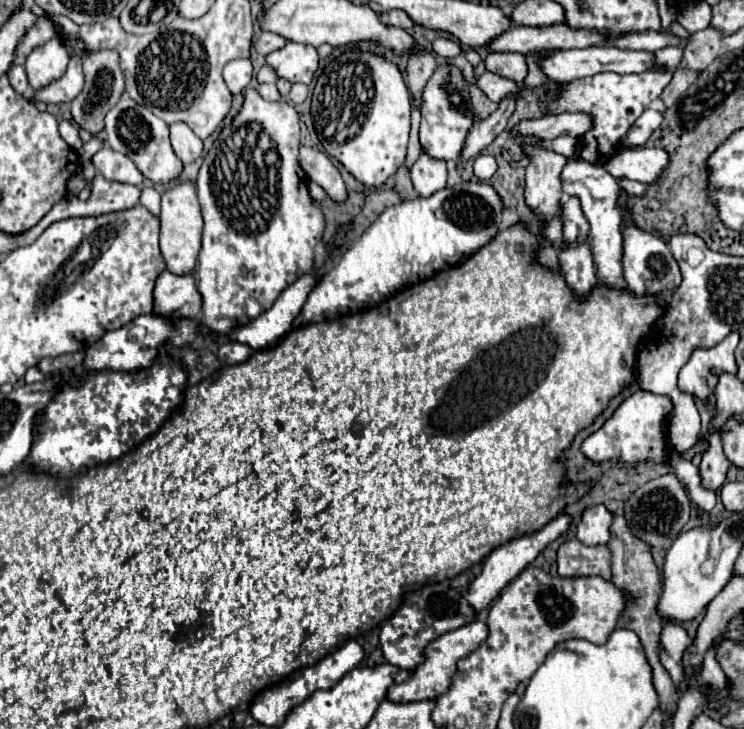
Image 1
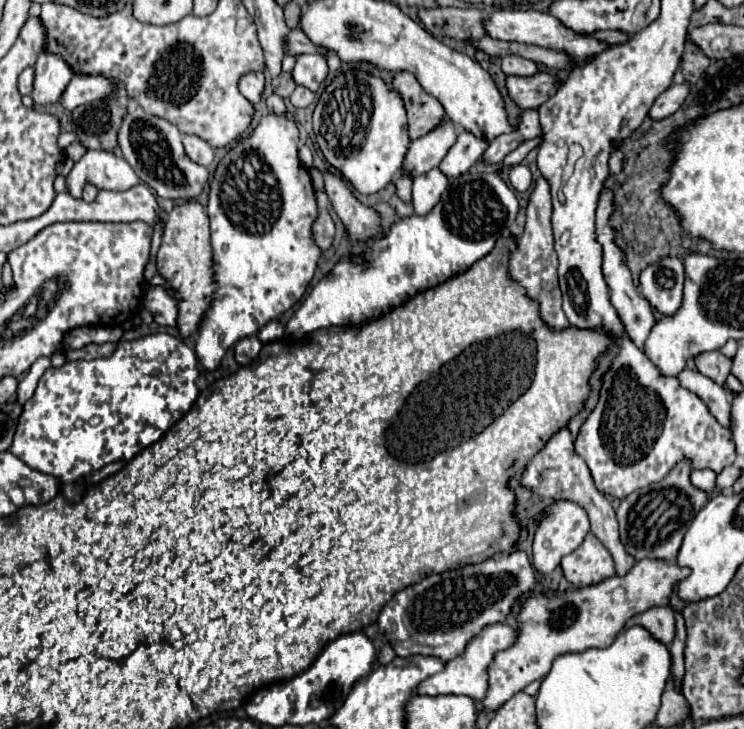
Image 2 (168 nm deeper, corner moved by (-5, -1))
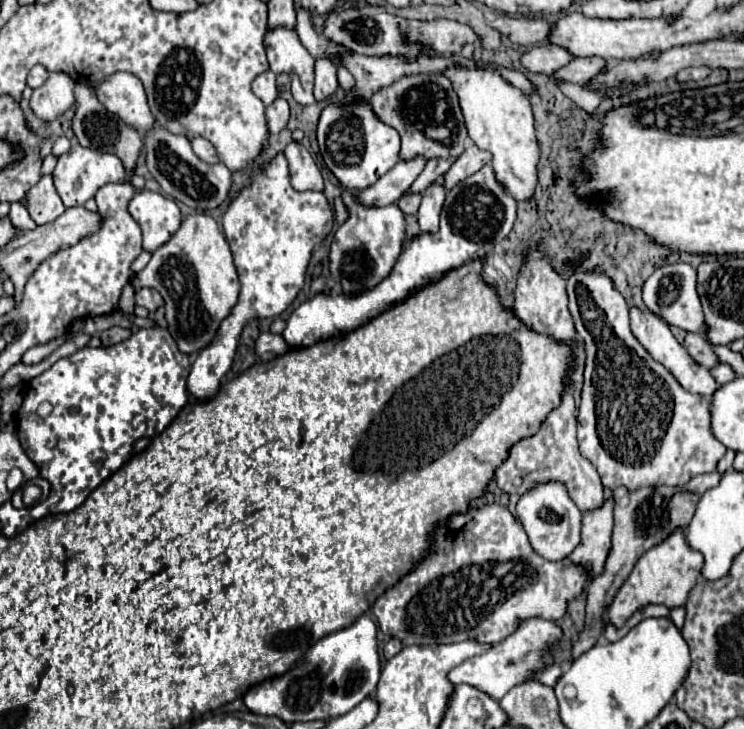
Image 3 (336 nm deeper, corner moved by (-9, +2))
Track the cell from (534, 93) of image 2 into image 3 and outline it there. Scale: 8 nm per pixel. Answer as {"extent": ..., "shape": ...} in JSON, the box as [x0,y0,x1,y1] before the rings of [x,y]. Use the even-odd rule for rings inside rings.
{"extent":[554,57,606,83],"shape":[[[576,57],[574,61],[570,61],[570,65],[556,71],[554,77],[570,83],[582,83],[600,73],[602,67],[606,67],[606,59],[602,57]]]}

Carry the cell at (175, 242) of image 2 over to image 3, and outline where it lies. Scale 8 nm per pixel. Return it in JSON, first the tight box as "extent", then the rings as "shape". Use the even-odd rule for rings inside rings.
{"extent":[132,213,240,355],"shape":[[[206,213],[186,217],[178,233],[152,253],[150,263],[136,275],[132,285],[154,287],[162,295],[168,321],[166,329],[180,353],[186,355],[198,353],[212,343],[220,323],[238,303],[240,293],[240,281],[228,241],[224,233],[220,233],[218,223]]]}

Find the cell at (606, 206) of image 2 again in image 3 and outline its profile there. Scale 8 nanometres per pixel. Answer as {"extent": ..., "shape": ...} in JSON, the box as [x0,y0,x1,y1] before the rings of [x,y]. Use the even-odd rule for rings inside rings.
{"extent":[630,307,718,397],"shape":[[[630,307],[630,321],[632,321],[632,333],[634,337],[642,343],[642,347],[660,363],[664,365],[674,377],[676,381],[690,393],[700,393],[704,397],[710,397],[710,393],[714,393],[714,389],[718,389],[718,383],[712,379],[710,371],[702,365],[698,365],[696,361],[690,361],[690,355],[686,353],[686,349],[682,349],[682,345],[676,341],[676,337],[672,335],[670,327],[666,321],[662,321],[658,315],[650,313],[650,311],[642,311],[638,307]]]}

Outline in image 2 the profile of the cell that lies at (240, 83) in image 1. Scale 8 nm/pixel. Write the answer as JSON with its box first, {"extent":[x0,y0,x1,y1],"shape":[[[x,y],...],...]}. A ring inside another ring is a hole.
{"extent":[238,72,264,104],"shape":[[[248,72],[240,78],[238,82],[238,88],[240,88],[240,94],[250,100],[252,104],[260,102],[262,98],[262,92],[264,92],[264,74],[262,72]]]}

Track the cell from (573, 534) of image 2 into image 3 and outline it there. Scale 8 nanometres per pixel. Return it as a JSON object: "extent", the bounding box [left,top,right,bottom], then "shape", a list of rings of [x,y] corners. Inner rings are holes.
{"extent":[516,481,582,561],"shape":[[[560,481],[536,483],[532,489],[528,489],[516,503],[516,517],[530,537],[530,545],[534,547],[534,551],[548,561],[560,561],[568,557],[580,543],[582,513],[570,499],[566,485]]]}

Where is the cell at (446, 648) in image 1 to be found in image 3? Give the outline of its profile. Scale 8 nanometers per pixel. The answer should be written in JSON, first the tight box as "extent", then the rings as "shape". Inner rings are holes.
{"extent":[448,619,562,699],"shape":[[[528,619],[516,629],[516,633],[512,633],[510,637],[506,637],[504,641],[494,645],[490,651],[486,651],[478,657],[472,657],[472,659],[464,661],[462,665],[454,667],[448,673],[448,677],[450,677],[450,681],[454,681],[454,685],[468,683],[468,685],[482,689],[484,693],[490,693],[490,697],[494,697],[494,699],[502,699],[512,687],[524,683],[540,669],[554,663],[552,647],[556,647],[560,643],[560,639],[562,639],[562,629],[554,621]]]}

